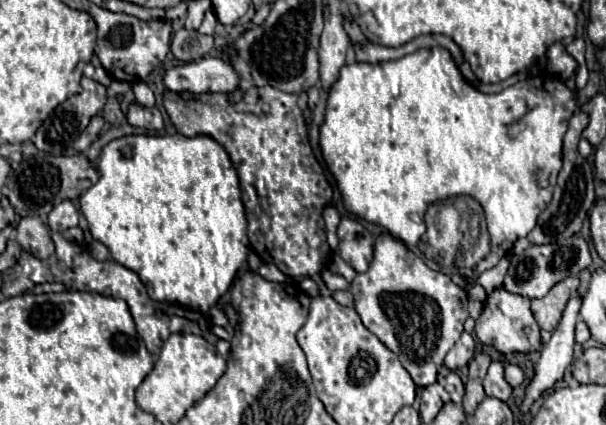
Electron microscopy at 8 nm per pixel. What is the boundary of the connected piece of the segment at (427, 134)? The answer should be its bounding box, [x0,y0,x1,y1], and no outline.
[320,47,580,277]

